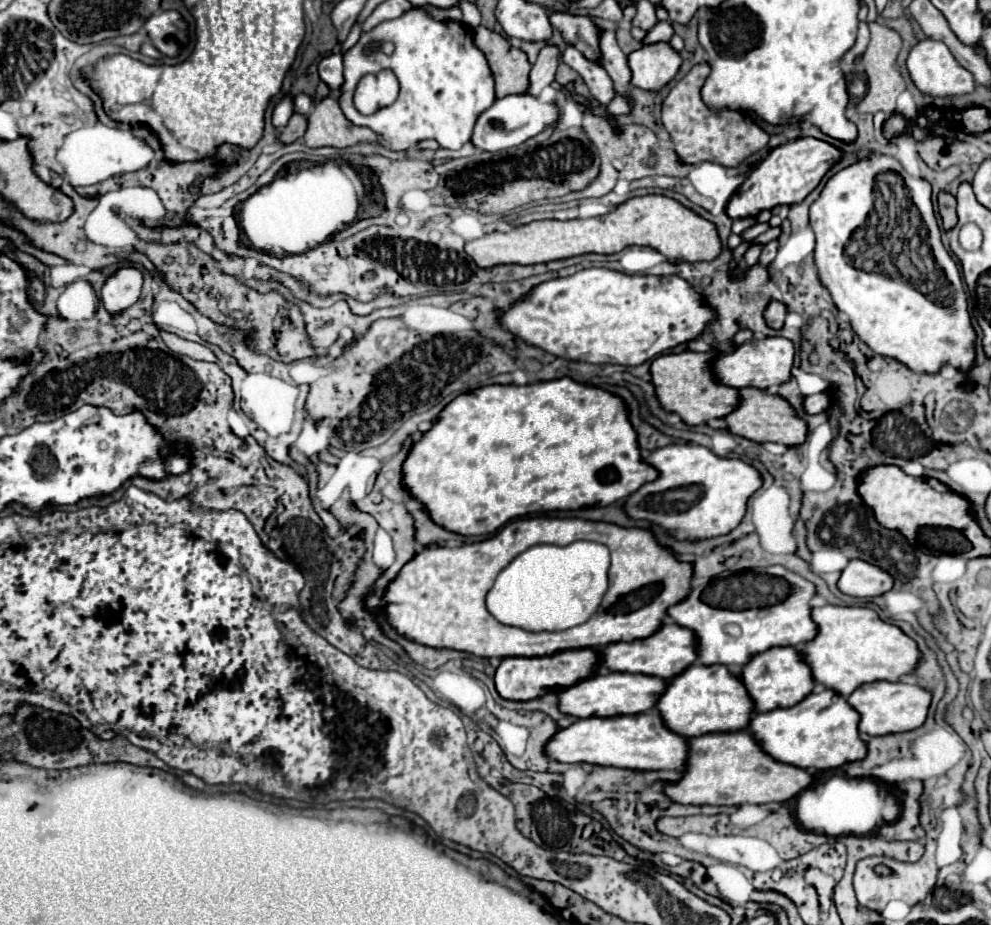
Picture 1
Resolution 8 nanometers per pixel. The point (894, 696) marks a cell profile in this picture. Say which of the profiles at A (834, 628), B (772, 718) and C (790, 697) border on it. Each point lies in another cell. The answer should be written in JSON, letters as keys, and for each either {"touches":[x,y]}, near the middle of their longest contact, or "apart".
{"A":{"touches":[873,681]},"B":{"touches":[855,713]},"C":"apart"}

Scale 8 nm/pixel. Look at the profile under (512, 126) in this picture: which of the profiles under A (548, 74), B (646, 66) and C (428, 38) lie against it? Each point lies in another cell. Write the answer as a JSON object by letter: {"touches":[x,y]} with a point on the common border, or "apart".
{"A":{"touches":[538,99]},"B":"apart","C":{"touches":[478,117]}}

